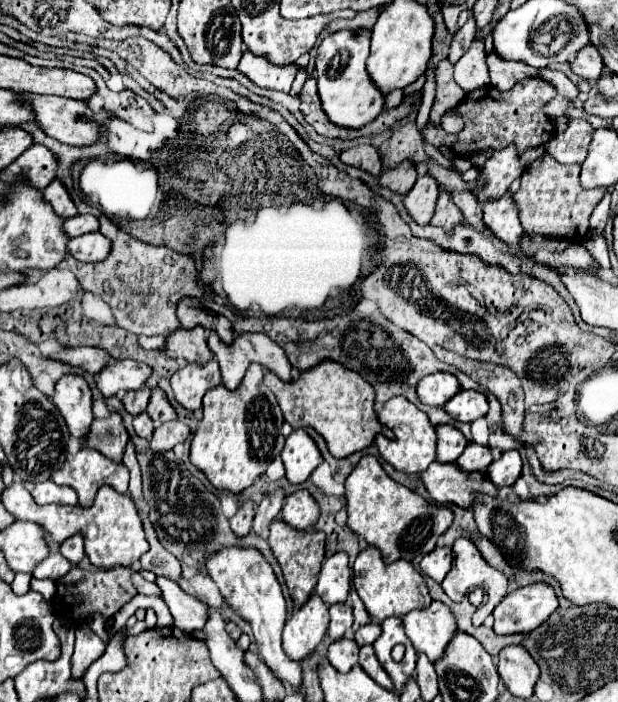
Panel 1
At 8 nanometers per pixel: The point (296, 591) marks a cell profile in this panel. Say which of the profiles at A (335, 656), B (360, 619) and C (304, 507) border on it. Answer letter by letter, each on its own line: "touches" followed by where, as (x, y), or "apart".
A: apart
B: apart
C: touches (293, 527)

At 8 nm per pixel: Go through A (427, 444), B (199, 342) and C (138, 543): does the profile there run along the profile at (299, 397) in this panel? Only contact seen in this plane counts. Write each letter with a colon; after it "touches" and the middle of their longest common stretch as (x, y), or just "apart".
A: touches (384, 436)
B: apart
C: apart

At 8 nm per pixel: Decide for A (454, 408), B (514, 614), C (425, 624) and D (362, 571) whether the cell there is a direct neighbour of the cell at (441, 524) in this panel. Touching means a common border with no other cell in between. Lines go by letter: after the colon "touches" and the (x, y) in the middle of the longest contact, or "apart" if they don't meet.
A: apart
B: apart
C: apart
D: touches (392, 562)

